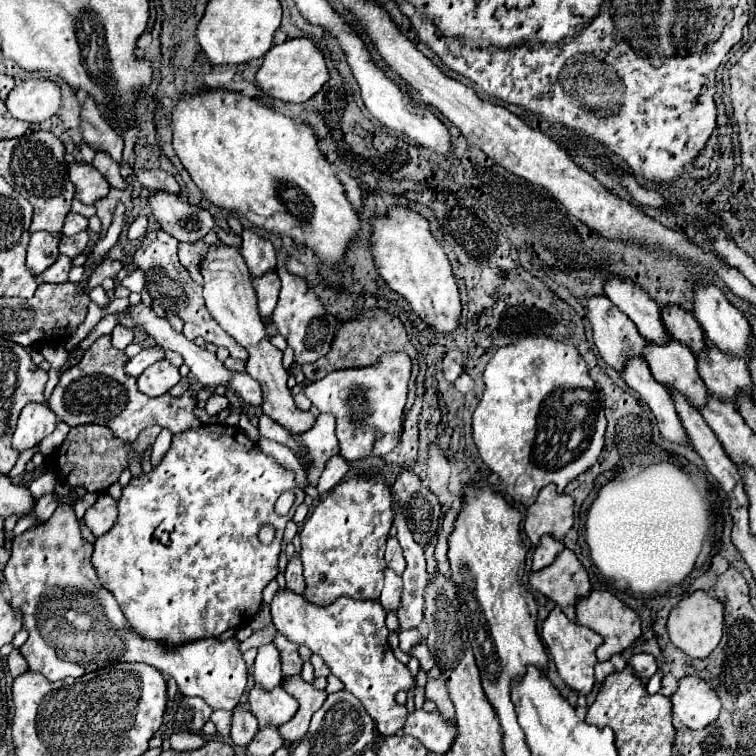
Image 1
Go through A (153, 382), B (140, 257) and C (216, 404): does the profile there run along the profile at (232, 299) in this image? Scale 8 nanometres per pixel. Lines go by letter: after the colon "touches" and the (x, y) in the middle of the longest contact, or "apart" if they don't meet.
A: apart
B: touches (220, 325)
C: apart

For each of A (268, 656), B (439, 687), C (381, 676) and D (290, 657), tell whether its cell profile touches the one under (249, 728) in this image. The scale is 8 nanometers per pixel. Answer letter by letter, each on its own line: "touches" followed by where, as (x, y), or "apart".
A: apart
B: apart
C: apart
D: apart

